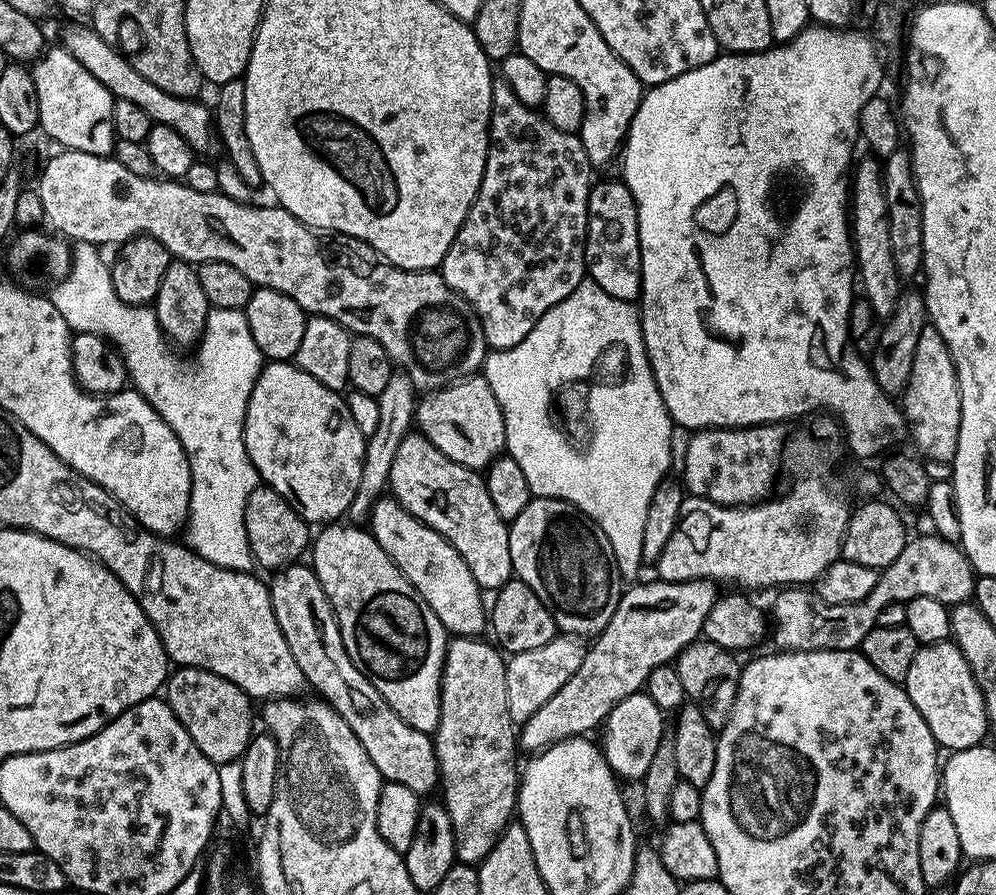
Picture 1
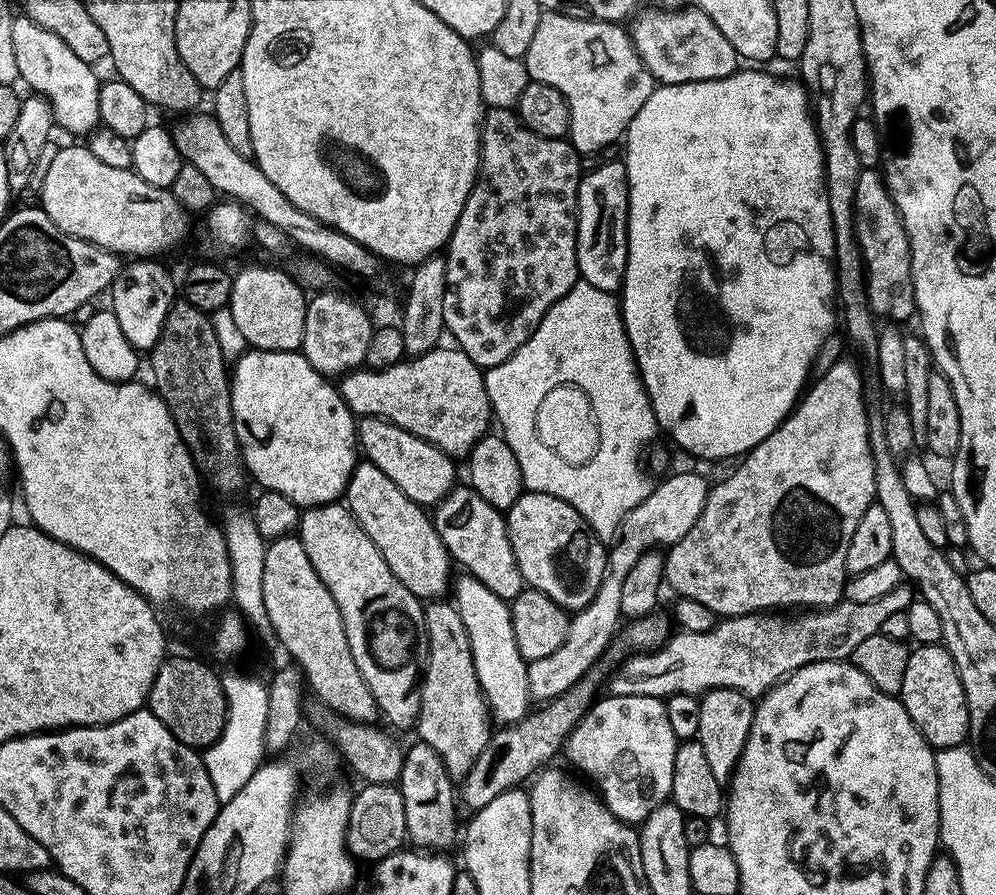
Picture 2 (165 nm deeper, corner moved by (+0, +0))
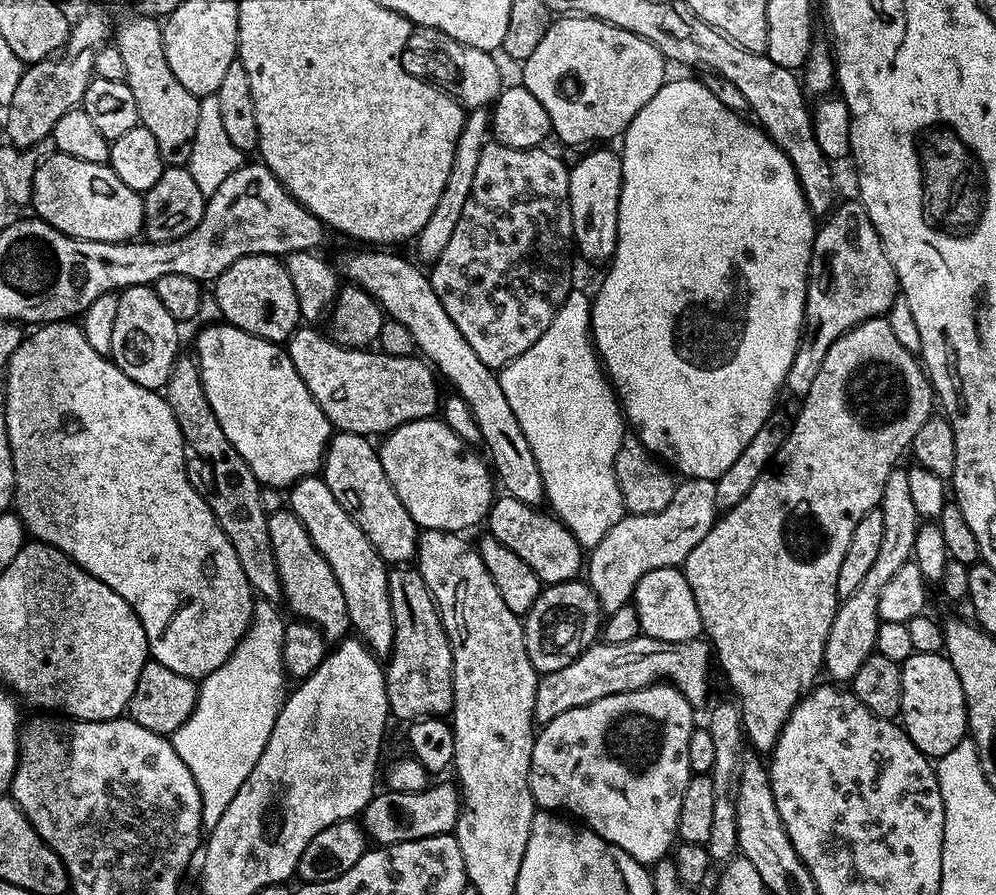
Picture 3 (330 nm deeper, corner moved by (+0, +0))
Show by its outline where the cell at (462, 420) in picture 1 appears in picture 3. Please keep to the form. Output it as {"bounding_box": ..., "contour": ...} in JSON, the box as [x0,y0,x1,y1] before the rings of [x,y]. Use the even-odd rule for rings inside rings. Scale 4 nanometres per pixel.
{"bounding_box":[286,326,441,438],"contour":[[[316,326],[297,327],[286,341],[286,351],[298,378],[306,382],[306,390],[322,406],[322,414],[336,432],[376,438],[411,420],[435,417],[441,407],[437,373],[431,363],[415,355],[388,356],[379,350],[346,348],[331,335],[323,336]]]}

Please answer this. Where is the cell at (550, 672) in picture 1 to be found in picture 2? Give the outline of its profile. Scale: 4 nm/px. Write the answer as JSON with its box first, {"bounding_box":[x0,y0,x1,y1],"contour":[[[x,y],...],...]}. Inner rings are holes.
{"bounding_box":[528,472,709,701],"contour":[[[674,472],[664,478],[669,480],[664,480],[661,484],[659,481],[652,493],[624,519],[618,539],[607,549],[608,565],[604,567],[598,594],[581,612],[569,619],[566,642],[562,642],[562,646],[558,646],[554,654],[528,661],[528,695],[533,701],[557,700],[589,675],[588,671],[599,662],[608,643],[615,636],[617,639],[622,624],[619,599],[626,574],[630,573],[631,567],[644,552],[659,549],[662,546],[659,544],[676,544],[684,537],[686,530],[690,530],[690,526],[698,522],[698,514],[702,514],[702,506],[706,506],[709,481],[704,481],[696,472]]]}

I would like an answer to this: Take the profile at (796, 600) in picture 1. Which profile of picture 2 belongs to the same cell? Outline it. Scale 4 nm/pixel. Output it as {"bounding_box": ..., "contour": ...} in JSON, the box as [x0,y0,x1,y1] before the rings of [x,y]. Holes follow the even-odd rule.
{"bounding_box":[607,586,914,698],"contour":[[[901,586],[890,594],[874,602],[850,602],[844,600],[833,608],[808,610],[796,614],[793,620],[783,620],[780,614],[753,614],[751,616],[733,616],[713,623],[710,630],[701,632],[685,632],[683,630],[669,635],[661,648],[640,650],[629,660],[620,664],[620,669],[608,680],[607,691],[614,696],[657,696],[667,698],[674,694],[688,694],[699,697],[715,688],[729,688],[747,696],[759,698],[765,692],[792,675],[802,666],[810,666],[814,662],[827,660],[848,660],[858,645],[880,630],[882,622],[890,618],[890,614],[907,612],[912,605],[914,592],[911,587]]]}

